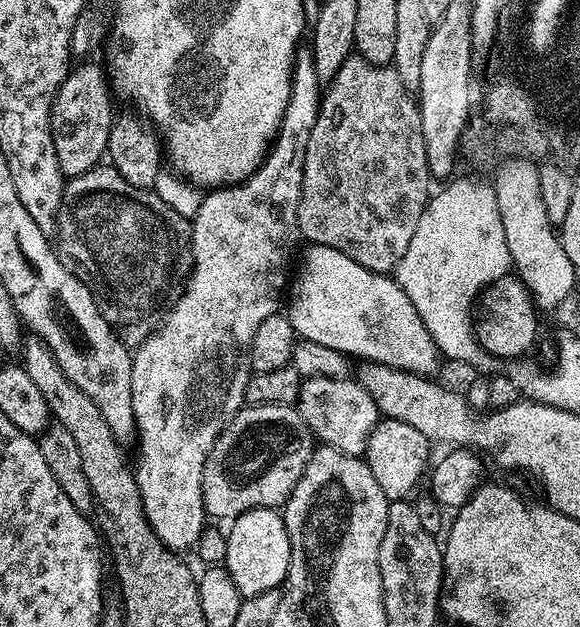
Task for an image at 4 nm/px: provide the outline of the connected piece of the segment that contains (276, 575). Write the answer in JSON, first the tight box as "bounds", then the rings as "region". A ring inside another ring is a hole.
{"bounds":[224,509,292,598],"region":[[[251,509],[231,522],[232,530],[227,530],[226,559],[224,565],[230,569],[230,579],[234,579],[234,587],[238,587],[241,598],[262,595],[271,589],[280,589],[284,578],[288,575],[292,548],[288,532],[284,526],[283,516],[276,509]]]}

